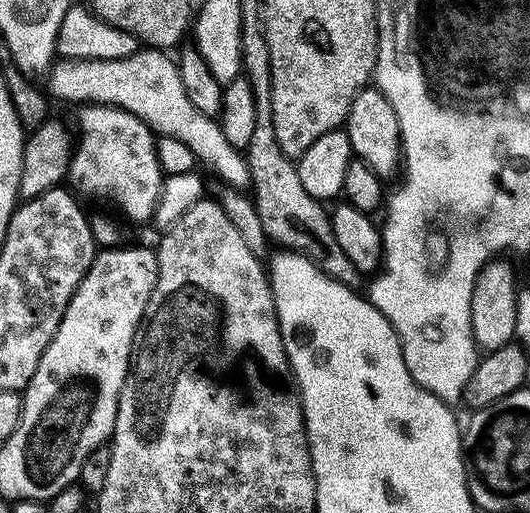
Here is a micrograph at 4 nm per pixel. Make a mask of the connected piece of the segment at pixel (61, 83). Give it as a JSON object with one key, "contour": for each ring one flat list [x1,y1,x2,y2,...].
{"contour":[[151,46,126,58,117,60,66,60,57,59,47,73,47,91,60,100,69,100,75,106,85,104,109,104,115,108,142,118,146,126,156,136,178,138,194,150,197,161,205,164,217,177,217,181,228,184,237,190,249,187,251,176,245,153,230,146,222,134,219,119,194,110,190,98,186,98,186,89,182,87,180,71,176,69,176,60,167,51]]}

